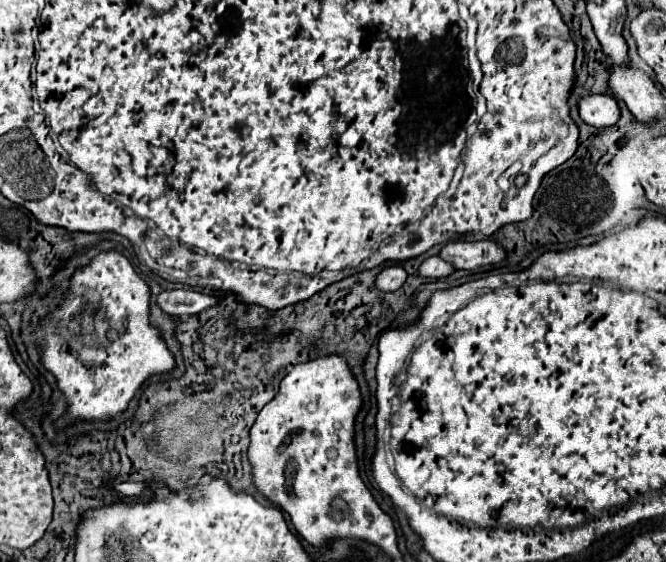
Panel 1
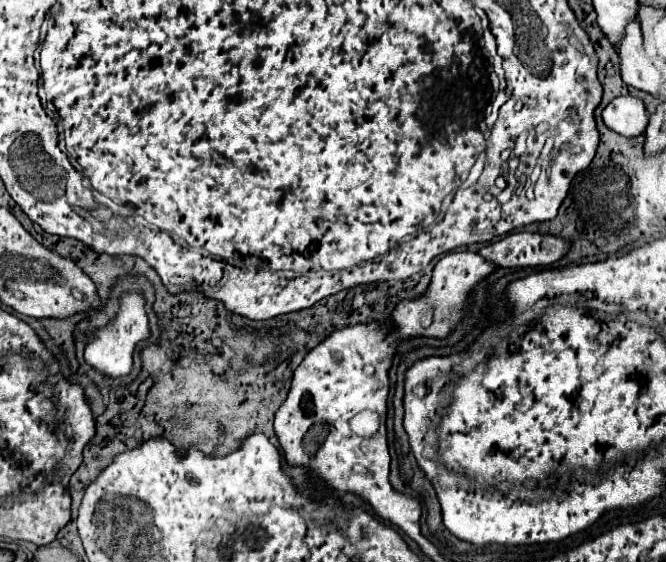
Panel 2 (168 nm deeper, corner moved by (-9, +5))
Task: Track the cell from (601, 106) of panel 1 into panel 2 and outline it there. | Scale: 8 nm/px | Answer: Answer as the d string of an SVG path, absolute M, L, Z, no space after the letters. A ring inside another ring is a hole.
M618 96L604 108L602 120L610 130L626 138L634 138L644 134L648 126L648 112L640 98Z

